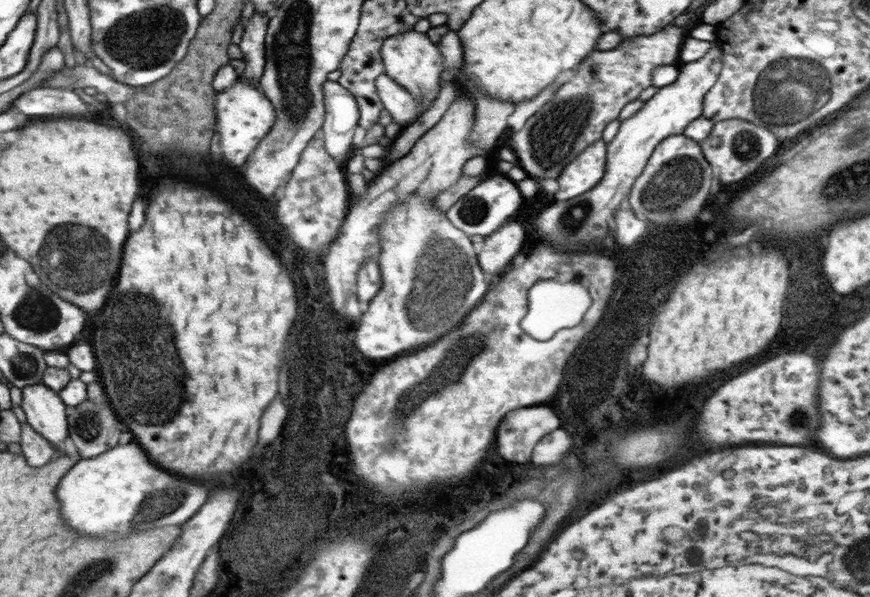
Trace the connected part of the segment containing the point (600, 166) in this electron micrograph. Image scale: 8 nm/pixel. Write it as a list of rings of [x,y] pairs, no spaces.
[[[602,138],[582,150],[566,165],[562,178],[558,178],[560,189],[554,195],[556,200],[570,200],[592,190],[604,177],[606,159],[607,143]]]

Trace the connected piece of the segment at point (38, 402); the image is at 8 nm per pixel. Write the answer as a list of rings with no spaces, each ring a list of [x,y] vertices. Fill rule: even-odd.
[[[44,382],[23,390],[23,408],[29,423],[46,436],[57,450],[66,452],[66,440],[71,437],[68,405],[60,393],[51,390]]]

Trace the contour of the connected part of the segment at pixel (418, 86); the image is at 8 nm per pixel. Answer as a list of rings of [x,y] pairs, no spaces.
[[[412,30],[388,37],[382,44],[381,55],[384,61],[384,74],[416,97],[416,101],[421,104],[422,116],[438,97],[440,75],[446,70],[444,58],[440,56],[440,50],[436,48],[436,44],[426,36],[426,33]]]

